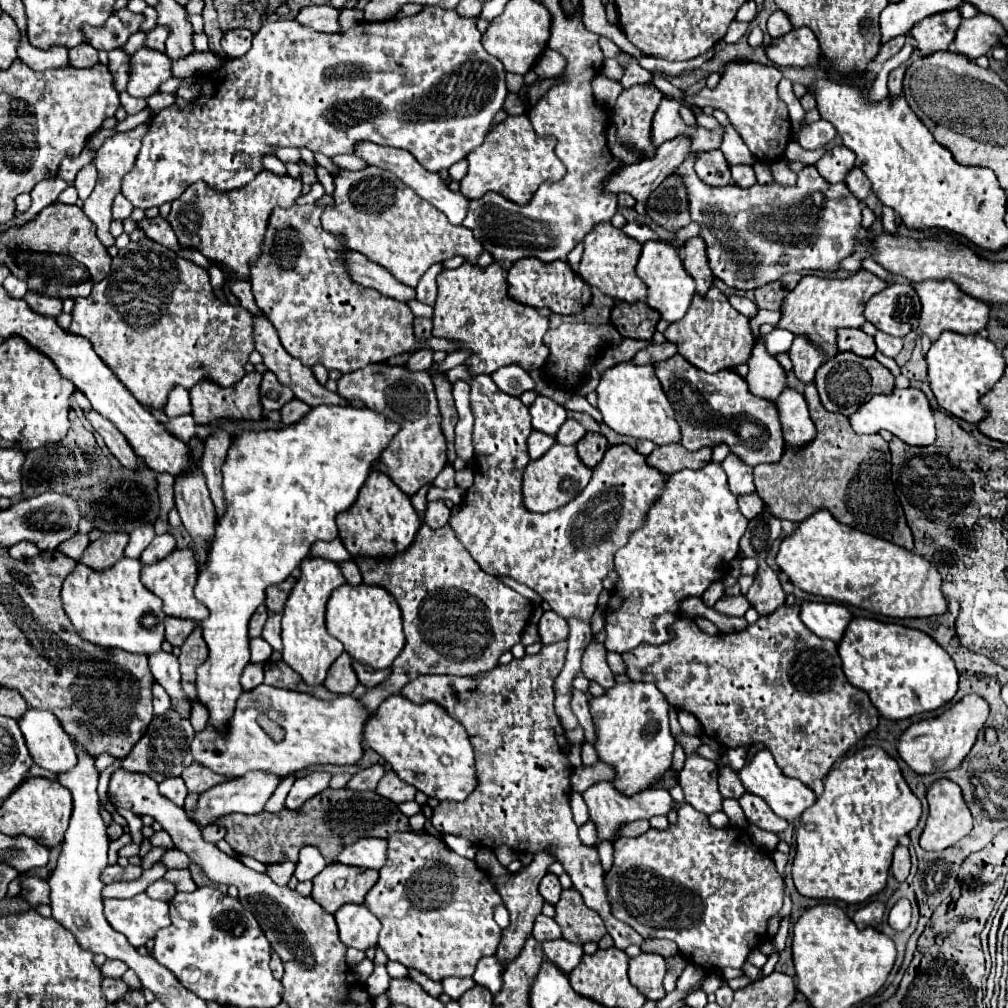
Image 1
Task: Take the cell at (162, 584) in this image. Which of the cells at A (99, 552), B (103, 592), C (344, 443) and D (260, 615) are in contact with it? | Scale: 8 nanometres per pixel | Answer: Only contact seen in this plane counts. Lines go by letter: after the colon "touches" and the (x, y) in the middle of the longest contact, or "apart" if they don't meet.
A: apart
B: touches (151, 592)
C: touches (198, 599)
D: apart

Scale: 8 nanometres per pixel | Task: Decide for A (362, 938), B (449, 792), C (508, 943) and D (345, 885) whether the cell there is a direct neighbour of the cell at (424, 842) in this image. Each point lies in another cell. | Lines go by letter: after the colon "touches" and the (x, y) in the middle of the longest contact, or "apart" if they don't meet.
A: touches (377, 919)
B: apart
C: touches (490, 881)
D: touches (372, 886)

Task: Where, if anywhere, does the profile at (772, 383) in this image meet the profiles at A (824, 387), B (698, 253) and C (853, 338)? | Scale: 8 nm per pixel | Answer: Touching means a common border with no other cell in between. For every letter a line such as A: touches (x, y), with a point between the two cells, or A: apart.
A: apart
B: apart
C: apart

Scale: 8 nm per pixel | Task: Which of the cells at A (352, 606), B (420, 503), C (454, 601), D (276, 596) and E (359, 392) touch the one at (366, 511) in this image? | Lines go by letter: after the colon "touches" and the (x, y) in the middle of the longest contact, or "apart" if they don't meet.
A: apart
B: touches (414, 507)
C: touches (393, 556)
D: apart
E: touches (392, 482)

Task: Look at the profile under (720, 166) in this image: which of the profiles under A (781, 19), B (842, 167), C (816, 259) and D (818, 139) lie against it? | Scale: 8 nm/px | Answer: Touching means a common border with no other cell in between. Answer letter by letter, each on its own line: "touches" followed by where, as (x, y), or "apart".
A: apart
B: apart
C: touches (698, 175)
D: apart

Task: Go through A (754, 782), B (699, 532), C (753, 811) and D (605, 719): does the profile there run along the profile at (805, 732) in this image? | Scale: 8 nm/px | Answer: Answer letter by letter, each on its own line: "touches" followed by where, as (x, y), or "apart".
A: touches (784, 773)
B: touches (651, 643)
C: apart
D: touches (656, 688)

